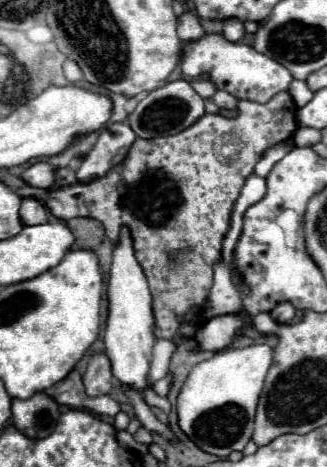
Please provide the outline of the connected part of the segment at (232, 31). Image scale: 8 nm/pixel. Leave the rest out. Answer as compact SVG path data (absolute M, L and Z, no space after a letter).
M236 18L224 20L224 38L230 42L238 42L244 36L244 24Z

